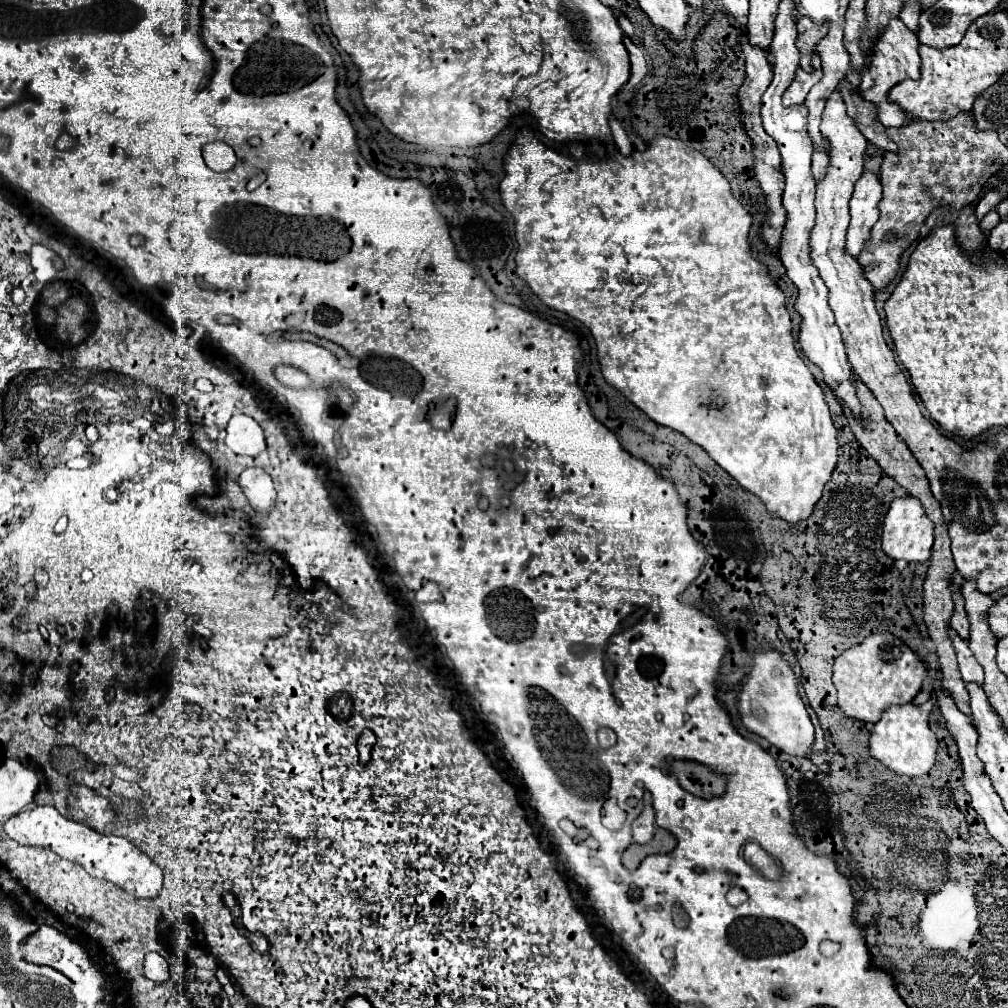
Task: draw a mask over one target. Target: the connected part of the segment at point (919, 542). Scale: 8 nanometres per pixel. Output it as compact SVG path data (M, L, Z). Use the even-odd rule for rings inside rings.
M912 495L894 499L890 503L888 515L884 519L884 533L882 533L882 549L886 551L886 555L890 555L892 559L904 559L908 563L916 561L928 561L930 559L930 551L932 551L932 543L934 543L934 523L926 517L922 503L918 503L918 499L914 499Z

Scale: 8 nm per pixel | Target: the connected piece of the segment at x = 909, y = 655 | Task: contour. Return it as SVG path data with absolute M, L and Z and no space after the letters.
M870 635L862 643L850 647L834 661L834 685L838 691L838 707L846 717L876 723L892 705L910 703L922 687L926 677L926 665L906 647L900 639L892 635Z

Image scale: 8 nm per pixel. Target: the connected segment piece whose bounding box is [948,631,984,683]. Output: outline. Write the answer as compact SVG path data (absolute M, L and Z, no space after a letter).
M948 631L948 637L952 639L952 647L954 647L956 655L958 655L958 667L960 667L962 679L964 679L964 681L982 683L982 679L984 679L982 667L978 665L978 661L976 661L974 655L970 653L966 641L964 641L964 639L958 639L958 635L954 635L952 631Z

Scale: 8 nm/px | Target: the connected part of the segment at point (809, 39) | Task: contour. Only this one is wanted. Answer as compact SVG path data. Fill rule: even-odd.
M800 17L798 19L798 49L800 49L800 67L804 71L812 71L810 59L814 53L814 45L828 33L828 23L814 23L810 17Z

